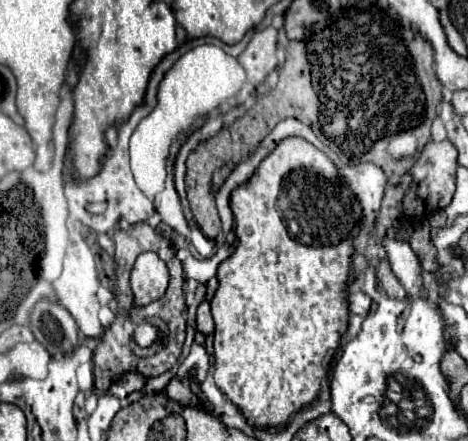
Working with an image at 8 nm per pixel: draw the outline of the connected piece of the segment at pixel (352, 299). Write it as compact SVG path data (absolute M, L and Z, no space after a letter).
M357 291L357 293L351 293L349 295L349 309L351 313L357 313L357 315L367 315L369 313L369 307L371 307L371 297L363 291Z

